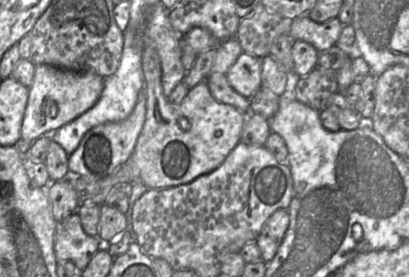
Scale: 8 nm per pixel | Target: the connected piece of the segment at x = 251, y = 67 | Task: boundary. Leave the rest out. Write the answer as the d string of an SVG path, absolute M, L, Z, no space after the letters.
M243 52L225 76L240 95L249 99L262 86L261 58Z

